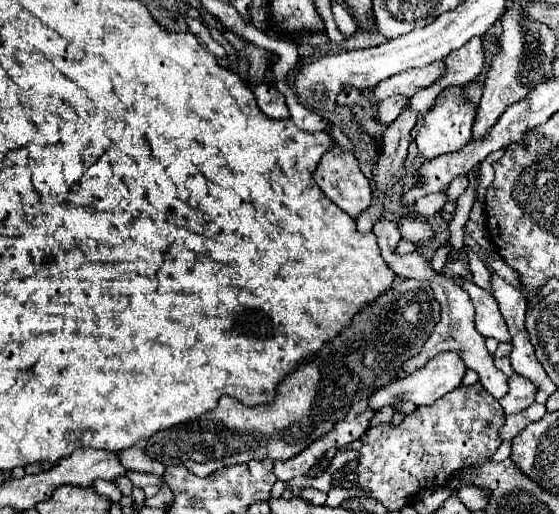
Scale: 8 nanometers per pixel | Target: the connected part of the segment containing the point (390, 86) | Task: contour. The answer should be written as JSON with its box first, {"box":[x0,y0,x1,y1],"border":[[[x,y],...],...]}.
{"box":[374,61,446,101],"border":[[[434,61],[428,67],[422,69],[408,69],[404,73],[398,73],[386,81],[380,81],[374,87],[376,99],[382,101],[390,95],[404,95],[404,97],[414,97],[420,89],[430,87],[436,79],[440,79],[446,71],[446,63],[444,61]]]}

